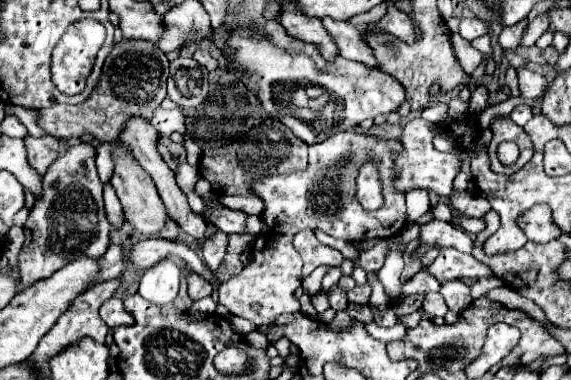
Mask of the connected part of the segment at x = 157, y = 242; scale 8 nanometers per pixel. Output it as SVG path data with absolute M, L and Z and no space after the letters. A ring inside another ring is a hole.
M147 238L143 242L137 242L133 246L133 250L129 252L129 260L137 266L137 268L151 268L157 262L165 260L165 258L179 258L187 264L187 268L191 272L203 274L211 284L219 284L215 274L211 274L205 264L197 258L197 254L181 240L165 240L165 238Z

